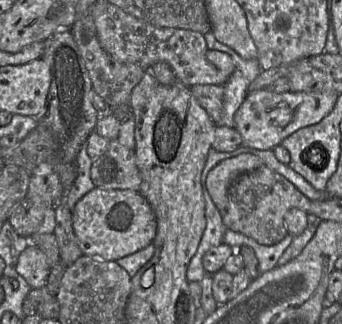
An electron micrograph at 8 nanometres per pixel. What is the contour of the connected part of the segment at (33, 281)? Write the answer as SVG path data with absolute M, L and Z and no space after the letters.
M30 244L20 253L16 270L31 288L39 289L45 286L50 268L42 250L36 245Z

